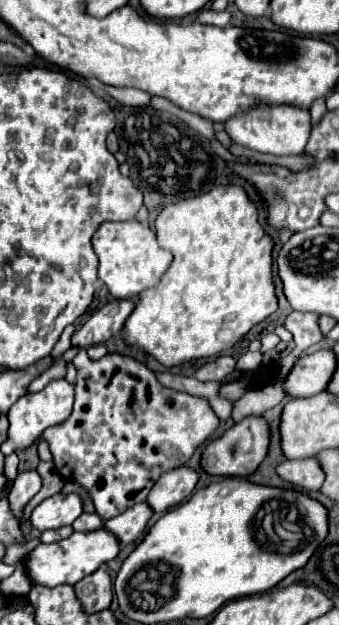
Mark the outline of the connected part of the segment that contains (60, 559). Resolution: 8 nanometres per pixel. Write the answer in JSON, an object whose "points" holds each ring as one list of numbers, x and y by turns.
{"points":[[94,530,94,532,74,532,70,538,52,542,52,544,38,544,32,552,28,552,24,566,30,582,34,586,60,586,60,584,74,584,82,580,84,576,92,574,102,562,110,562,120,552,120,544,116,538,112,538,110,532]]}

